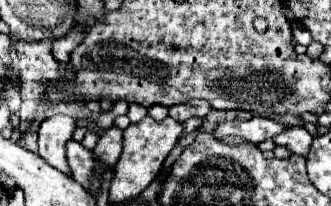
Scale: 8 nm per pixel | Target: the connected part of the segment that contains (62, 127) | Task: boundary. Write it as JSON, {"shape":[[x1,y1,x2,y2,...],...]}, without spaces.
{"shape":[[53,115,53,117,45,119,45,121,41,123,41,127,39,127,39,155,41,155,49,165,57,167,59,171,63,171,63,173,67,173,67,175,69,175,69,171,65,171,65,143,73,137,75,127,77,127,77,119,71,119,69,115]]}

